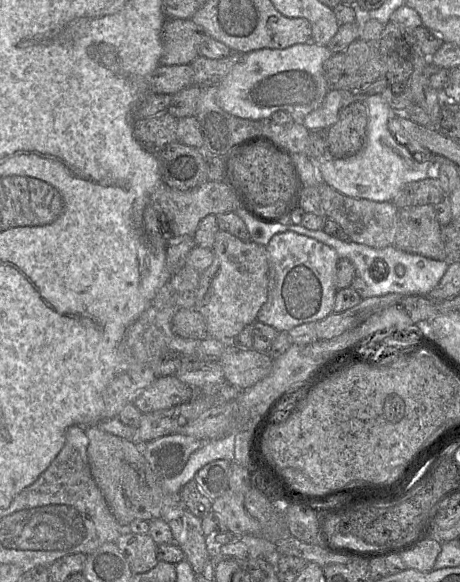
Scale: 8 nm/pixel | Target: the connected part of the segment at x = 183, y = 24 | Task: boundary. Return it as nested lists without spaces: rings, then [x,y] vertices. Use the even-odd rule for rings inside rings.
[[[166,19],[162,27],[163,52],[160,65],[186,65],[191,64],[199,56],[199,47],[207,38],[211,38],[201,27],[191,19]]]

